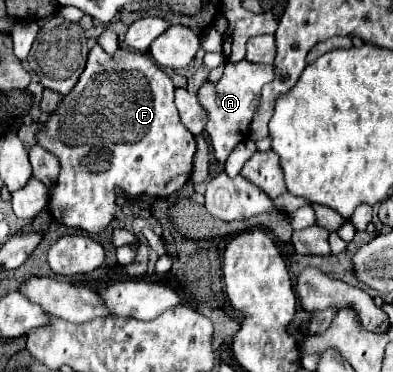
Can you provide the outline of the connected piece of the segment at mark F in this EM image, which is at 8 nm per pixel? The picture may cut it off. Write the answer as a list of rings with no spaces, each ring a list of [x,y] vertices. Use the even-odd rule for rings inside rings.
[[[99,44],[91,48],[89,52],[89,58],[87,58],[87,66],[83,70],[83,74],[79,76],[75,88],[65,94],[57,106],[55,112],[51,112],[49,120],[45,122],[43,126],[43,136],[45,138],[39,138],[35,136],[35,144],[43,146],[47,152],[51,152],[57,160],[59,160],[59,166],[61,166],[61,172],[57,176],[57,182],[55,182],[55,188],[51,190],[51,196],[49,196],[49,212],[51,216],[65,224],[65,226],[71,226],[71,228],[81,228],[85,232],[91,232],[91,234],[97,234],[97,232],[103,232],[115,218],[115,210],[117,210],[117,204],[115,204],[115,188],[121,188],[125,190],[127,194],[151,194],[151,196],[159,196],[159,198],[165,198],[173,192],[177,192],[191,176],[191,168],[193,168],[193,154],[195,154],[195,138],[185,130],[185,126],[181,126],[181,120],[179,120],[179,114],[175,110],[175,104],[173,104],[173,92],[175,92],[175,86],[173,86],[173,80],[161,70],[161,66],[157,66],[149,54],[143,54],[143,52],[135,52],[135,50],[128,50],[120,46],[118,50],[109,55]]]

